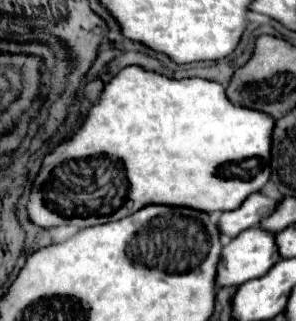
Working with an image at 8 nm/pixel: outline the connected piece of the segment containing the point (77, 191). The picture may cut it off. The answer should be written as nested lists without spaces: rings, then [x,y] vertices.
[[[135,65],[125,67],[103,87],[99,101],[91,105],[75,135],[45,155],[41,171],[31,185],[27,219],[41,229],[53,229],[59,225],[89,227],[119,221],[143,209],[143,205],[177,205],[205,213],[233,211],[247,195],[269,181],[273,123],[271,117],[261,117],[261,113],[235,109],[223,97],[223,85],[215,81],[197,77],[175,81]]]

